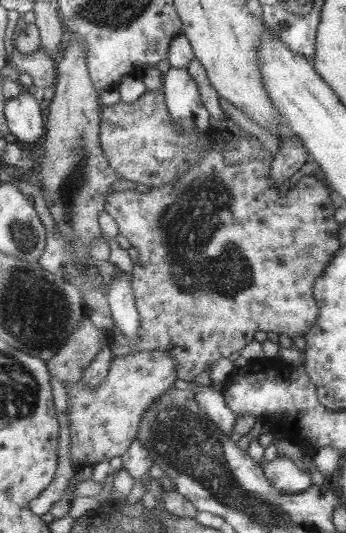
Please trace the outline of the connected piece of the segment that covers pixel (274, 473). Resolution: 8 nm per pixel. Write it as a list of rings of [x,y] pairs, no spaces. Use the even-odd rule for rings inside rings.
[[[277,456],[263,466],[269,481],[284,494],[300,494],[312,487],[310,474],[302,471],[292,459]]]

